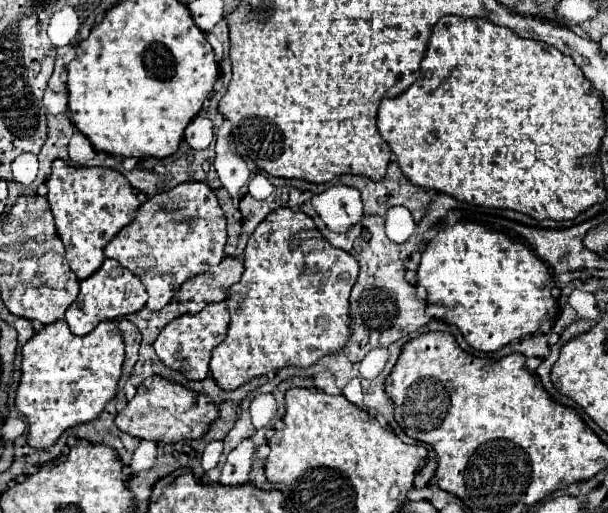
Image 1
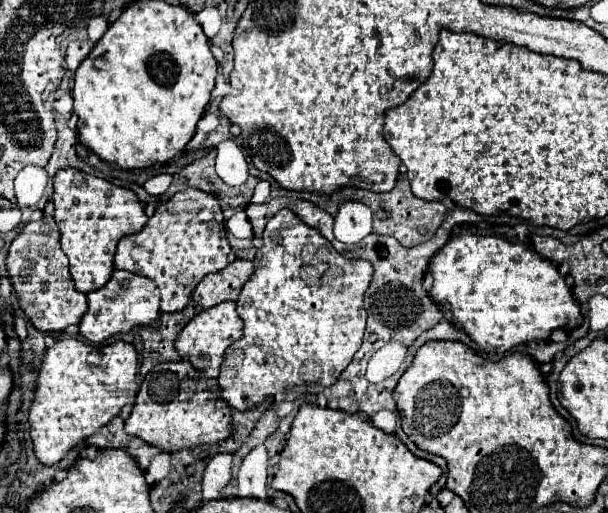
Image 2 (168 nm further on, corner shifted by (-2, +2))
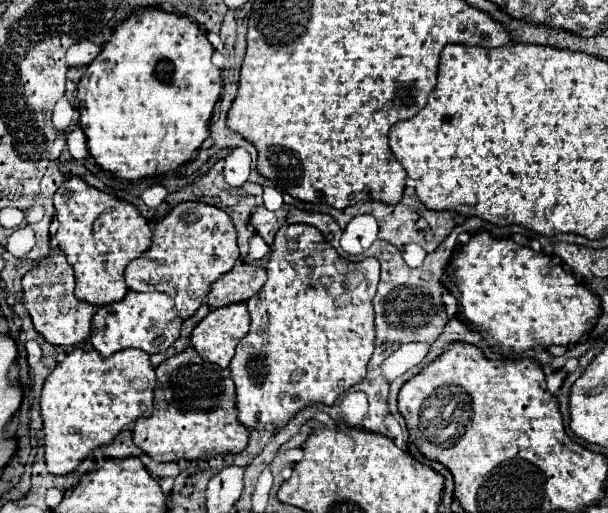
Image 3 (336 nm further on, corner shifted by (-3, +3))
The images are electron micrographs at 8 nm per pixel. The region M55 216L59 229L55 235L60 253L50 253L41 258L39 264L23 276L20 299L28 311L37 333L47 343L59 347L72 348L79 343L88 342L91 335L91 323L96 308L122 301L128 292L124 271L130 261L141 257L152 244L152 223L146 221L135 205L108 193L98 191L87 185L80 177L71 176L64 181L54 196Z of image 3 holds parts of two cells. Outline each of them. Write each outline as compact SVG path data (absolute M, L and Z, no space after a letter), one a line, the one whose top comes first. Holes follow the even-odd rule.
M76 176L59 186L54 206L59 221L55 239L73 268L75 297L96 308L122 301L128 292L124 271L130 261L151 247L152 223L146 221L132 203L98 191Z
M51 252L47 257L41 258L39 264L30 269L21 280L20 291L23 289L23 296L20 293L20 299L33 321L34 328L47 343L56 348L72 348L90 340L96 307L75 297L75 284L73 268L62 252Z

